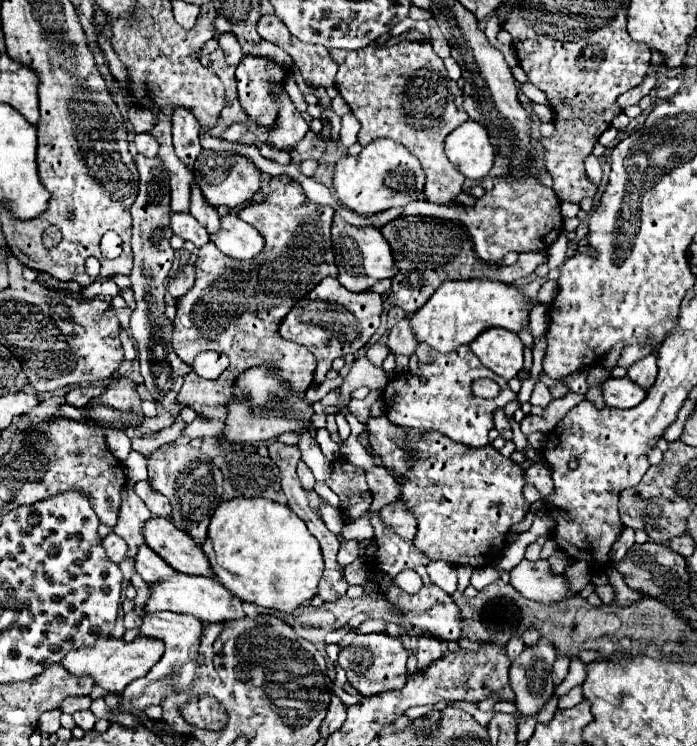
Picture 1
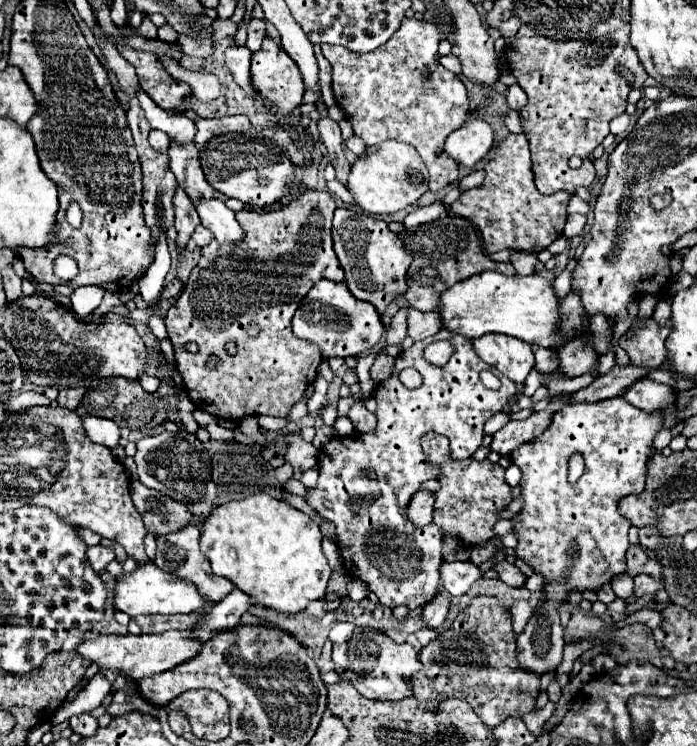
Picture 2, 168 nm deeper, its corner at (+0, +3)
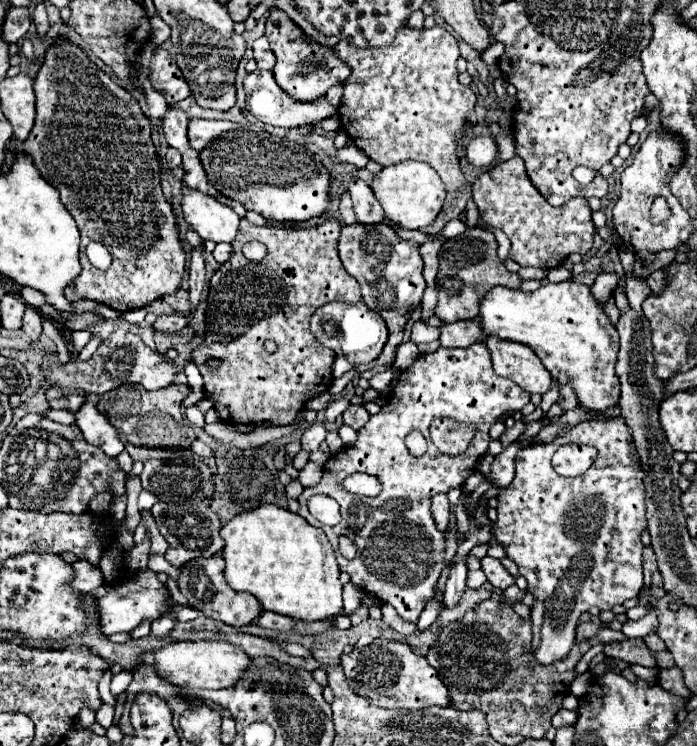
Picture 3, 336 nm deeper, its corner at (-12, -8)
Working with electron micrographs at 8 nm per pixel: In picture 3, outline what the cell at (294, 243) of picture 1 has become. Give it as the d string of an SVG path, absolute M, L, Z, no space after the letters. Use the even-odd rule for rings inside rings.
M246 218L240 220L240 234L232 244L246 244L248 240L260 240L266 244L268 254L260 262L248 260L236 246L232 260L222 264L210 280L208 310L206 310L206 340L192 352L192 362L198 366L204 378L206 398L214 402L214 410L226 424L252 424L252 422L272 422L276 426L290 424L296 414L306 406L306 402L320 392L328 390L332 384L332 364L336 354L322 346L310 332L312 314L328 302L360 302L360 284L354 276L348 276L338 258L338 236L340 222L326 220L318 226L304 230L286 228L260 228L250 224ZM266 340L278 344L276 352L264 348ZM208 360L220 360L216 370L208 370Z

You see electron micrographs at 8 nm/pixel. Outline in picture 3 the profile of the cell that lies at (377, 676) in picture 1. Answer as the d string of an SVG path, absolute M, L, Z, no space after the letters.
M374 640L368 646L356 646L350 654L340 656L340 666L344 668L350 688L380 708L420 710L430 706L450 706L448 688L438 678L438 672L424 656L414 654L412 646L406 642Z

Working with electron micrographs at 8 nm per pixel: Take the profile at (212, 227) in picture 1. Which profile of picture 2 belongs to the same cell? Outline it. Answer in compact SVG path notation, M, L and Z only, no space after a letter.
M170 143L168 149L168 157L170 157L170 169L176 175L178 185L186 191L186 195L196 203L202 199L216 198L225 202L228 197L222 193L218 193L216 189L212 189L206 179L204 173L200 169L200 159L198 159L198 149L194 143L188 145L176 145Z

